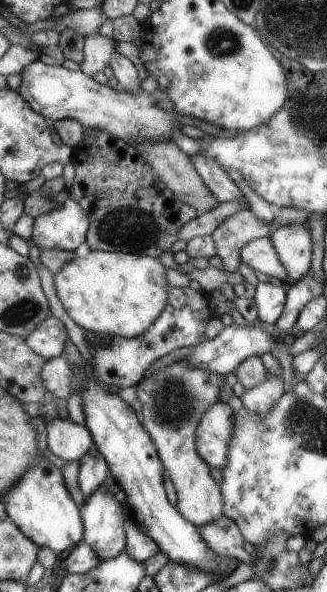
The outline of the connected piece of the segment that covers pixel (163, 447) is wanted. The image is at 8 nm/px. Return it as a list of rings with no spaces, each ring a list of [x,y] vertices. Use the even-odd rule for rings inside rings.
[[[183,359],[180,361],[176,361],[175,363],[172,363],[172,365],[168,365],[168,367],[164,367],[163,369],[160,369],[154,375],[150,375],[147,379],[144,379],[144,381],[141,381],[138,383],[138,385],[135,387],[138,391],[138,399],[143,403],[142,407],[142,413],[139,413],[141,416],[141,423],[145,425],[146,431],[149,432],[149,435],[153,437],[154,444],[157,447],[157,452],[160,453],[160,459],[161,463],[165,467],[165,471],[168,473],[168,476],[170,477],[170,480],[172,481],[173,487],[176,491],[176,498],[177,498],[177,511],[181,513],[182,516],[185,517],[186,520],[191,522],[192,524],[196,525],[197,528],[202,528],[205,526],[208,526],[209,524],[215,523],[217,520],[220,520],[222,517],[224,517],[225,513],[225,501],[224,501],[224,495],[221,492],[221,489],[216,485],[216,481],[211,477],[209,465],[205,463],[205,460],[202,459],[202,457],[198,454],[197,451],[197,435],[196,430],[198,426],[198,421],[201,419],[202,413],[206,411],[206,409],[215,402],[220,401],[218,398],[218,387],[220,387],[220,379],[224,379],[222,376],[218,376],[214,373],[209,373],[205,370],[200,370],[197,368],[190,368],[187,365],[187,362],[184,362]]]

